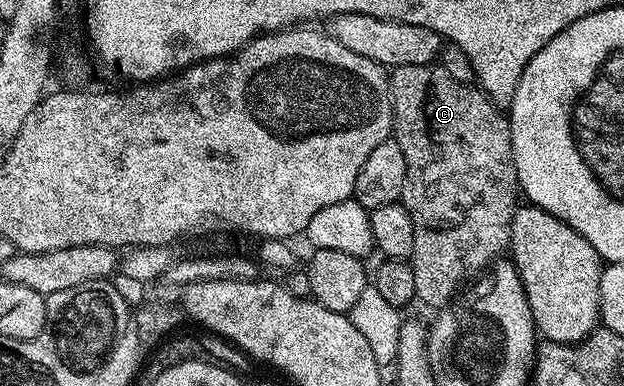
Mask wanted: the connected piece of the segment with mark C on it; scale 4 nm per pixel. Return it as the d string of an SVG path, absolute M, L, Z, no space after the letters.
M402 65L391 68L388 77L388 95L392 98L392 135L406 157L406 181L400 198L405 209L410 213L410 221L414 221L414 249L410 262L414 271L415 298L419 302L424 302L428 307L443 309L457 298L461 288L471 284L477 276L497 262L498 257L503 256L500 255L503 251L505 254L509 250L512 237L512 214L515 213L518 206L516 166L512 152L512 125L509 116L505 112L503 115L500 112L503 110L493 103L479 86L454 81L454 77L450 77L450 73L446 73L446 69L442 69L439 65Z

